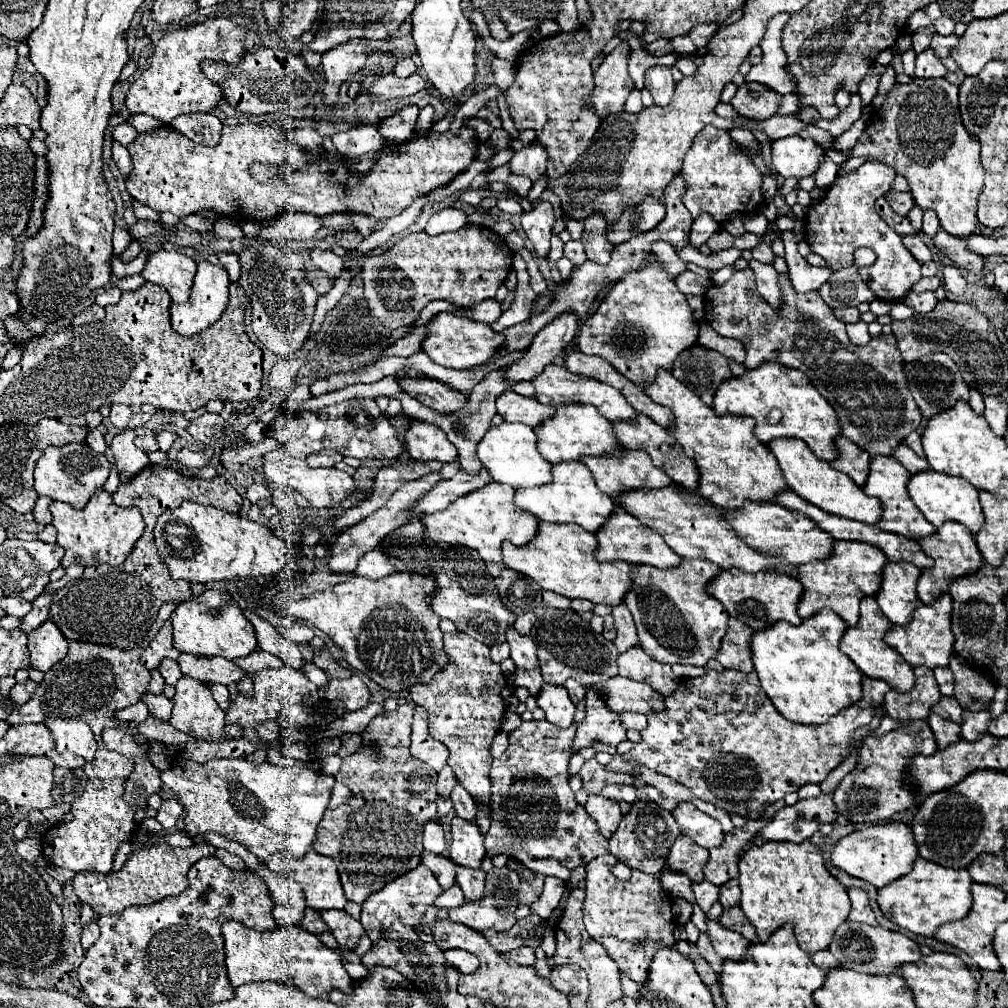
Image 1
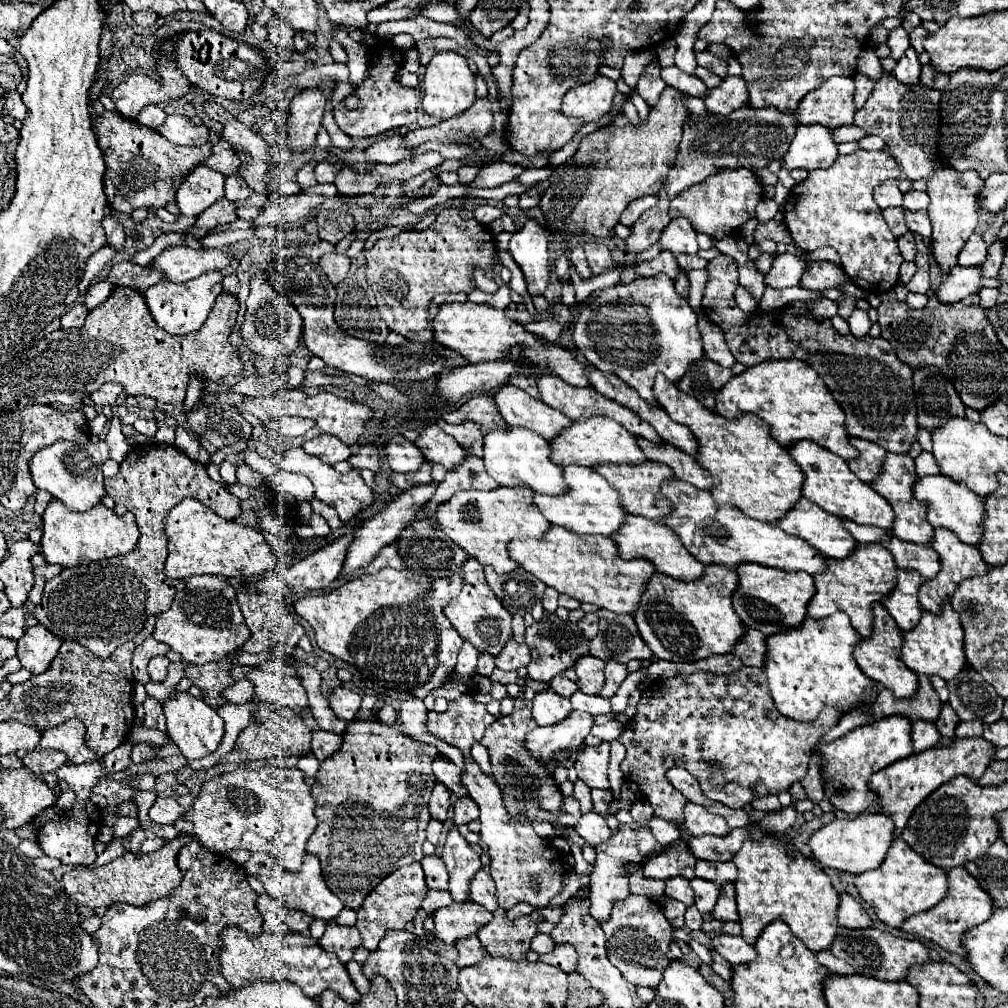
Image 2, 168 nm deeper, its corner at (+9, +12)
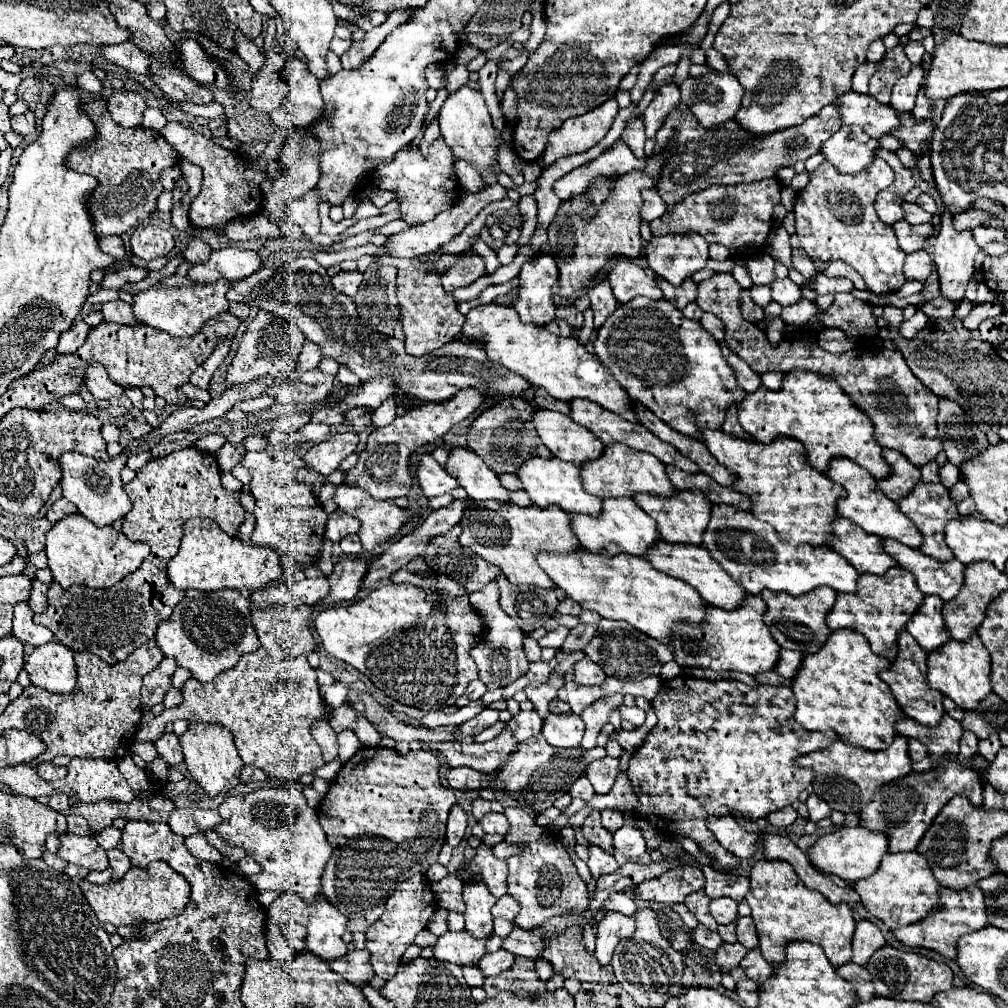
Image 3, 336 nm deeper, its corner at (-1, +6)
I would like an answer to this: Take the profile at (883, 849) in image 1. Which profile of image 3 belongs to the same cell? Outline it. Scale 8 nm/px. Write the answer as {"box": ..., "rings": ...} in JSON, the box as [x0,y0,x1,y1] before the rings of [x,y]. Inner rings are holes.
{"box":[808,826,888,882],"rings":[[[844,826],[840,830],[834,830],[834,832],[818,838],[818,842],[808,850],[808,858],[810,858],[812,866],[824,874],[840,876],[846,882],[856,882],[856,880],[868,878],[870,874],[874,874],[878,870],[882,856],[888,852],[886,844],[888,844],[888,840],[880,832],[870,832],[862,826],[854,826],[854,828]]]}

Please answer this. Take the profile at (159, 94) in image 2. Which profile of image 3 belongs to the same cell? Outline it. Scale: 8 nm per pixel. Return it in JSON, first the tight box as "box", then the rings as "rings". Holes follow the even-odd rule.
{"box":[108,92,146,128],"rings":[[[116,92],[108,98],[108,112],[124,128],[136,128],[142,124],[142,112],[146,102],[138,92]]]}

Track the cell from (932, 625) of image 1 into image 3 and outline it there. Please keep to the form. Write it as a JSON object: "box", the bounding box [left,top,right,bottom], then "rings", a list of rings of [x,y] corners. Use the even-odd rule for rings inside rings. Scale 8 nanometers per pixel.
{"box":[928,636,990,710],"rings":[[[978,636],[968,642],[950,640],[942,650],[928,654],[928,684],[954,700],[962,710],[976,710],[978,704],[990,696],[990,654]]]}

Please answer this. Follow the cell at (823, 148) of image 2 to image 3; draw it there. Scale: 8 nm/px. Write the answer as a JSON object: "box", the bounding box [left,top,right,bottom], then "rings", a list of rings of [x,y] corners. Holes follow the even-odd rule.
{"box":[822,126,880,174],"rings":[[[844,126],[824,146],[822,154],[832,162],[838,172],[856,174],[866,168],[880,150],[878,140],[870,138],[860,126]]]}

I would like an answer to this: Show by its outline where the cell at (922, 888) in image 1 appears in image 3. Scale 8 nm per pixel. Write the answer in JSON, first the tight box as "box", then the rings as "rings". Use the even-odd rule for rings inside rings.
{"box":[854,852,940,930],"rings":[[[898,852],[898,854],[886,854],[878,866],[878,870],[854,884],[854,890],[858,892],[864,908],[882,920],[890,930],[914,924],[916,920],[922,920],[928,916],[936,904],[938,904],[938,892],[940,884],[936,882],[928,860],[918,852]]]}

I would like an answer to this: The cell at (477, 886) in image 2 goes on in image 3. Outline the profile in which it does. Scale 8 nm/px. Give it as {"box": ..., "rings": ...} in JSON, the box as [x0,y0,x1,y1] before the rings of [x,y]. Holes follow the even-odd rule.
{"box":[492,896,520,922],"rings":[[[504,896],[492,908],[492,916],[494,918],[504,918],[504,920],[510,920],[510,922],[514,922],[518,912],[520,912],[520,904],[512,896]]]}

